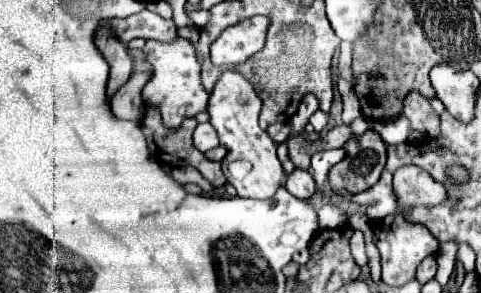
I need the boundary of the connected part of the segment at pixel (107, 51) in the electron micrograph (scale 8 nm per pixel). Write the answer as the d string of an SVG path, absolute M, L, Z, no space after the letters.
M104 25L98 29L96 47L110 65L108 95L112 95L120 85L128 81L132 73L132 57L128 55L128 47L122 41L118 41L118 37L112 33L110 25Z

